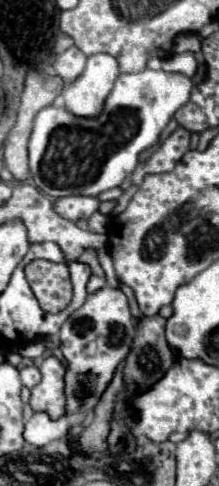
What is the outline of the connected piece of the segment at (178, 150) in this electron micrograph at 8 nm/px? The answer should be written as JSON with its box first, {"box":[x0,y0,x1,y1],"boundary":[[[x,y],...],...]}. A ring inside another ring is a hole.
{"box":[132,127,190,185],"boundary":[[[178,127],[160,147],[158,151],[146,161],[146,163],[140,163],[136,167],[136,171],[132,173],[132,179],[136,185],[142,183],[144,175],[148,173],[166,173],[166,171],[172,171],[174,165],[182,159],[182,155],[188,151],[188,143],[190,143],[190,133],[182,127]]]}

